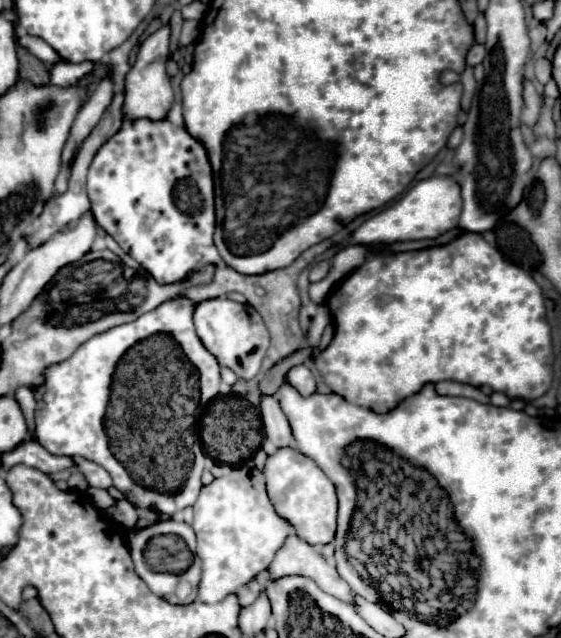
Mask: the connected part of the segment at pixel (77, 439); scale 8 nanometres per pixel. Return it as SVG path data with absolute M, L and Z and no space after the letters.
M185 296L167 300L161 306L141 314L137 320L109 328L103 334L97 334L97 336L89 338L87 342L83 342L71 358L45 368L45 372L43 372L45 382L35 388L35 400L37 400L35 436L41 442L41 446L45 446L51 454L57 454L57 456L83 456L87 460L97 462L99 466L103 466L111 474L113 486L119 492L123 492L133 502L133 506L139 510L175 514L187 506L193 506L193 502L197 500L197 494L203 486L201 476L208 467L205 462L208 459L202 444L199 442L199 448L195 448L195 458L192 469L189 470L189 478L185 480L185 486L181 486L181 490L175 494L163 494L155 490L145 490L143 486L137 486L131 480L131 476L127 474L127 470L123 468L123 464L119 464L115 458L111 446L109 446L109 438L101 426L101 418L105 418L111 394L114 368L121 356L137 342L157 333L167 333L173 336L177 342L181 342L184 355L199 371L199 406L206 407L207 403L219 395L221 376L219 376L219 362L203 346L203 342L195 334L193 312L195 312L195 302L189 302L189 298L185 298Z

